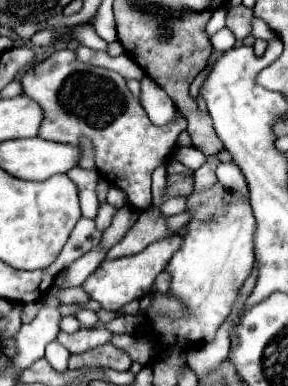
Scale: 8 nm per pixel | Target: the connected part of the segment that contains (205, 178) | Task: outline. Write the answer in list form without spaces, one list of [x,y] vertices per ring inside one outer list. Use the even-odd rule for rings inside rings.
[[[217,154],[207,156],[207,162],[195,172],[195,190],[203,190],[203,188],[211,186],[213,180],[217,180],[217,178],[215,178],[215,168],[217,168],[219,164],[221,164],[221,162],[219,162]]]

